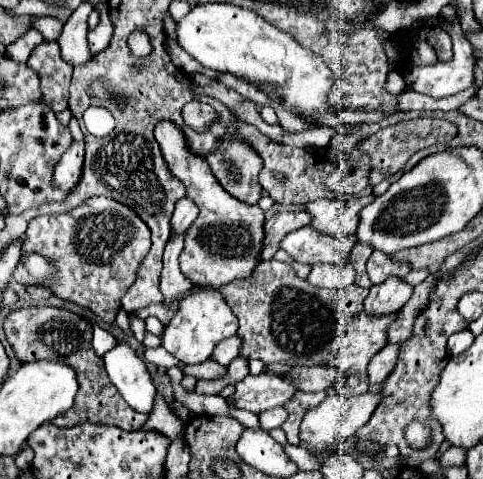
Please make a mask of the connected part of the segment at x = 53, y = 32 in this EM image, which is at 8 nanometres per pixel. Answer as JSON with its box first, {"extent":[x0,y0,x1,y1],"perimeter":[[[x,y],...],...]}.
{"extent":[32,16,62,40],"perimeter":[[[36,16],[36,18],[32,18],[32,28],[42,32],[46,40],[58,40],[58,36],[62,32],[62,22],[52,16]]]}

